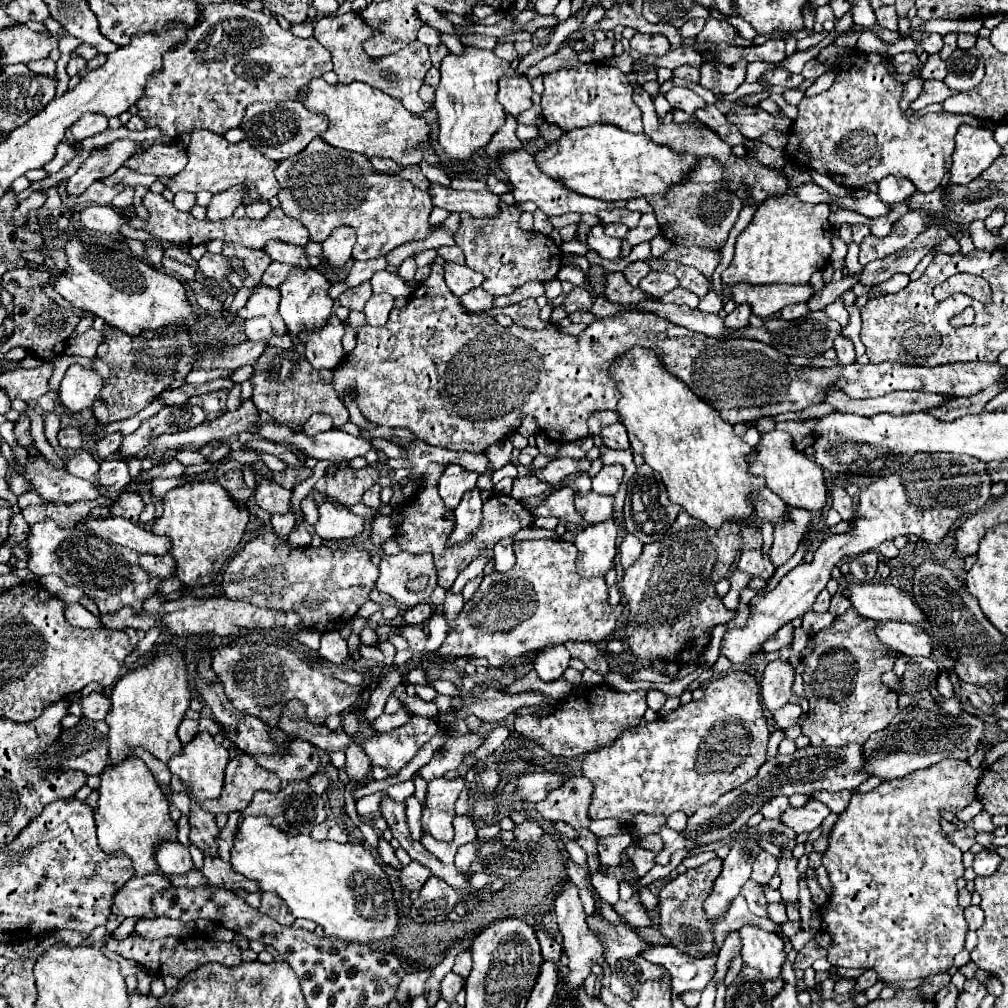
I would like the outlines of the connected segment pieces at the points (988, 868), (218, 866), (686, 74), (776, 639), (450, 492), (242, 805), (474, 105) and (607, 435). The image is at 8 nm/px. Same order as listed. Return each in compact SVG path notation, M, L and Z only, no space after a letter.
M982 849L982 851L976 855L972 869L976 871L976 875L986 877L986 875L996 873L996 869L1000 867L1000 863L1002 863L1002 857L1000 857L994 849Z
M204 857L204 867L202 867L204 877L208 879L210 885L214 887L226 887L226 889L244 889L248 893L260 893L260 885L252 879L246 879L240 873L232 871L232 865L228 861L222 861L220 857Z
M684 65L684 67L674 69L674 77L680 77L680 79L690 81L690 83L698 83L698 79L700 79L700 71L698 71L698 69L694 69L694 67Z
M784 625L784 627L780 627L770 639L764 641L764 645L760 647L760 651L762 651L762 653L772 653L772 651L778 651L780 647L792 643L792 631L794 631L792 625Z
M446 465L440 481L438 481L438 491L442 501L446 503L448 509L456 509L460 499L464 497L466 491L472 491L476 487L480 475L476 475L474 471L468 471L460 465Z
M236 755L226 765L222 795L212 801L202 801L200 807L212 815L244 811L252 801L252 795L260 789L276 793L280 789L280 779L274 773L258 767L254 757Z
M466 47L464 55L448 55L440 65L440 83L436 87L434 109L438 113L438 145L460 165L472 163L478 149L484 149L496 131L504 125L506 113L496 99L498 79L506 73L510 61L498 59L494 51Z
M616 423L616 425L610 425L610 427L604 427L600 431L600 437L602 437L602 443L610 449L630 449L630 443L628 443L628 435L626 435L626 427L622 423Z

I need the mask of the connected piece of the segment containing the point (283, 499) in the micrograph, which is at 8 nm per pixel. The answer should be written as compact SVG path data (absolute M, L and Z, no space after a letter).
M262 479L256 487L256 503L270 515L286 513L290 505L290 491L270 479Z

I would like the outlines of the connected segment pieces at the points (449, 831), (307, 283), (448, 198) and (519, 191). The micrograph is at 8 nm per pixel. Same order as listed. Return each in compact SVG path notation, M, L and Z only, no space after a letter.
M443 777L430 781L428 803L422 811L422 827L438 841L450 841L454 837L452 821L456 817L454 803L459 798L460 791L466 787L463 777L446 780Z
M294 267L292 275L288 275L288 279L280 285L280 293L282 293L280 315L288 325L288 335L292 339L292 351L296 351L298 355L304 355L304 347L306 347L304 341L300 339L300 335L302 333L314 333L328 323L328 315L332 313L332 303L334 303L328 297L328 289L330 289L328 279L312 267L304 269L304 271Z
M432 185L432 203L446 211L468 213L472 217L498 217L500 197L490 191L458 191L452 187Z
M516 151L516 155L508 155L508 159L504 159L504 163L500 163L502 171L510 177L512 185L516 187L516 193L514 193L514 199L520 203L520 201L534 201L538 205L538 209L542 213L546 213L548 217L552 215L564 215L568 211L574 211L574 213L590 213L590 215L596 215L598 211L604 211L604 209L616 209L616 207L624 207L626 201L612 201L612 203L600 203L600 199L588 199L584 195L576 195L572 191L568 191L566 187L562 187L560 183L556 183L554 179L548 179L548 175L540 175L538 167L532 163L532 155L528 151Z

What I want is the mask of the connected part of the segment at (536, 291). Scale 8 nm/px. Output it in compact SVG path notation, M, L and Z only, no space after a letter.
M532 281L532 283L526 283L526 285L522 285L522 287L518 287L512 295L504 295L502 297L502 301L506 301L506 305L514 305L514 303L520 303L520 301L524 301L524 299L530 299L530 297L540 297L540 295L544 295L546 293L546 289L544 289L544 283L540 283L540 281Z

